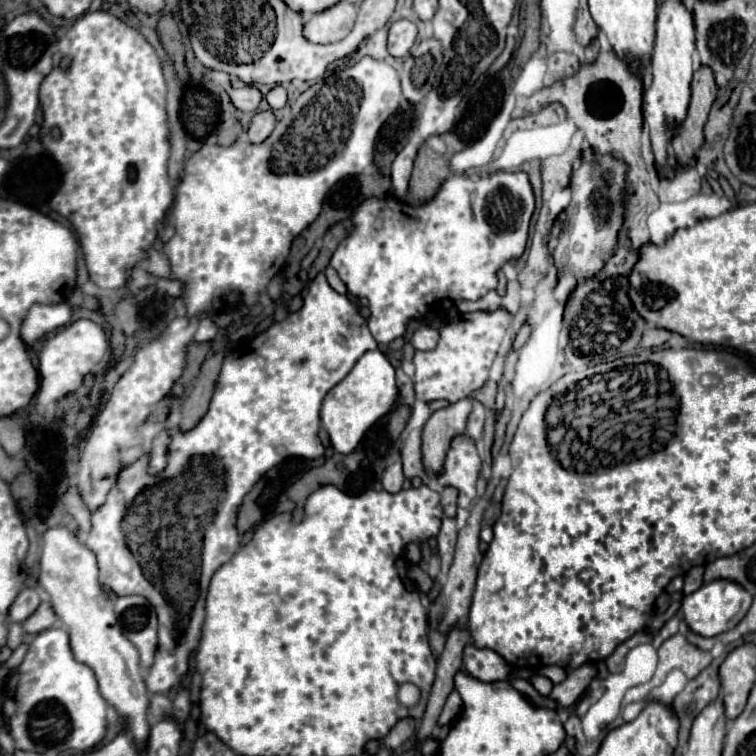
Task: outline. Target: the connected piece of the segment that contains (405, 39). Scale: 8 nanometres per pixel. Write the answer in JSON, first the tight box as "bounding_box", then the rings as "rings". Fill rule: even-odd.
{"bounding_box":[388,19,418,57],"rings":[[[400,19],[396,23],[392,23],[390,27],[390,35],[388,35],[388,51],[394,57],[404,57],[408,55],[410,47],[414,45],[418,35],[418,29],[412,21],[408,19]]]}

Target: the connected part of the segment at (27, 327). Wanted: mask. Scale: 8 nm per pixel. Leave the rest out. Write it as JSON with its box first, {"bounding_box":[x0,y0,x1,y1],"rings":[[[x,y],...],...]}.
{"bounding_box":[20,303,72,347],"rings":[[[68,303],[58,305],[34,305],[20,329],[20,335],[28,347],[34,347],[46,333],[52,333],[70,323],[72,309]]]}

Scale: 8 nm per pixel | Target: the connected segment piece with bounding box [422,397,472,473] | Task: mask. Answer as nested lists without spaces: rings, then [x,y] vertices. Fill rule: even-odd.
[[[466,397],[430,415],[422,433],[422,455],[428,473],[440,473],[450,441],[456,435],[464,433],[470,411],[472,411],[472,399]]]

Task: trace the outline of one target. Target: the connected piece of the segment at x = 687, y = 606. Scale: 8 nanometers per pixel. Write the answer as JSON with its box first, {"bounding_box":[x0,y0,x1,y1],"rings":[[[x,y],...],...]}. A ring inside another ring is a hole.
{"bounding_box":[680,579,752,637],"rings":[[[718,579],[718,581],[702,585],[694,593],[686,595],[682,599],[680,609],[682,609],[684,621],[688,623],[688,627],[694,633],[700,633],[702,637],[714,637],[714,635],[720,635],[720,633],[736,627],[742,621],[744,613],[750,609],[750,603],[752,603],[752,595],[744,587],[736,585],[734,581]]]}

